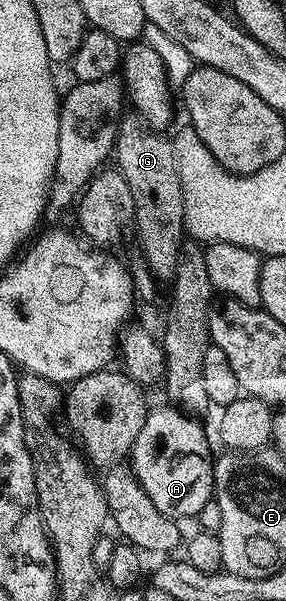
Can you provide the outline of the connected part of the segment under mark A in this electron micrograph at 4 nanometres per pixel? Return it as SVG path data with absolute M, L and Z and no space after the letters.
M176 407L167 408L153 408L146 423L142 423L142 431L138 431L138 439L134 439L130 454L132 474L162 515L173 519L195 518L214 497L214 452L208 446L208 437L195 416Z

